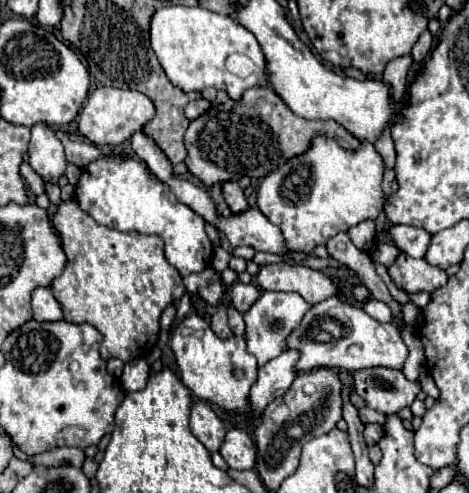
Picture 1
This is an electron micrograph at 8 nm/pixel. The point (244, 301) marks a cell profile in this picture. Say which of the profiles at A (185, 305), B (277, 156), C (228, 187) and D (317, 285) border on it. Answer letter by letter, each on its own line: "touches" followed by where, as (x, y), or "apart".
A: apart
B: apart
C: apart
D: touches (257, 284)

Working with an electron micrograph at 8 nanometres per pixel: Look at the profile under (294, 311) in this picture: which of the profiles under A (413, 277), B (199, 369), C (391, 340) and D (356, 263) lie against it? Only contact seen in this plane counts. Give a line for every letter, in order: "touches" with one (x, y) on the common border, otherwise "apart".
A: apart
B: touches (249, 352)
C: touches (295, 328)
D: apart

